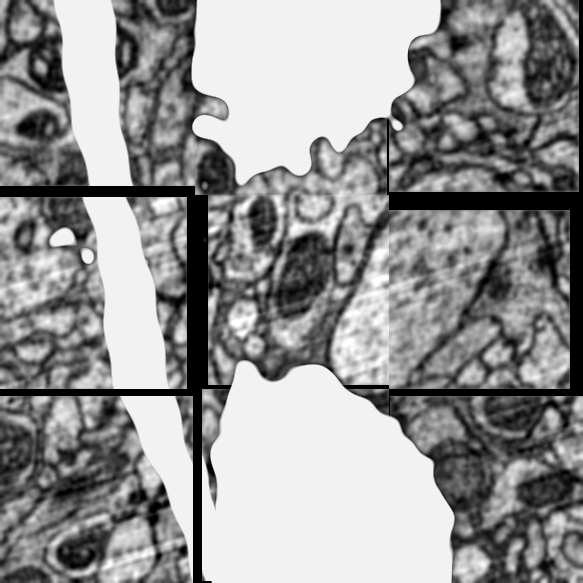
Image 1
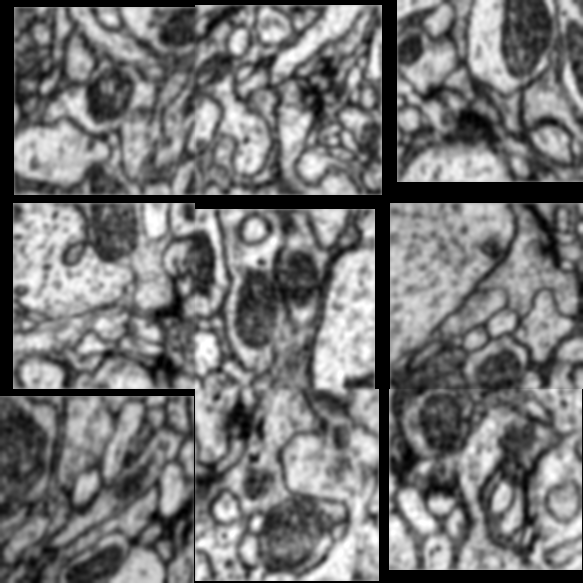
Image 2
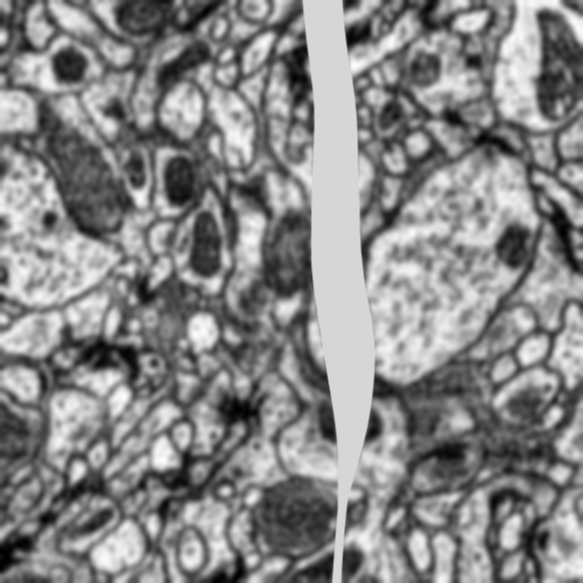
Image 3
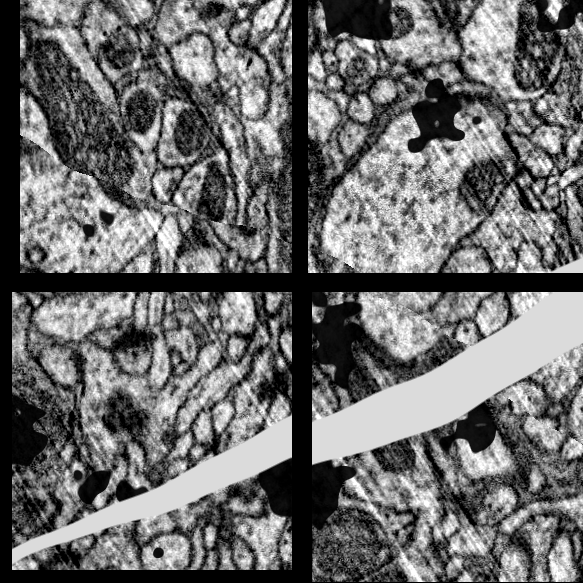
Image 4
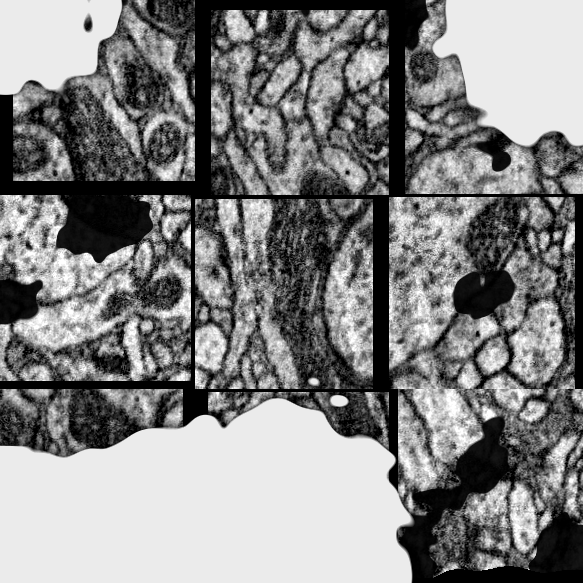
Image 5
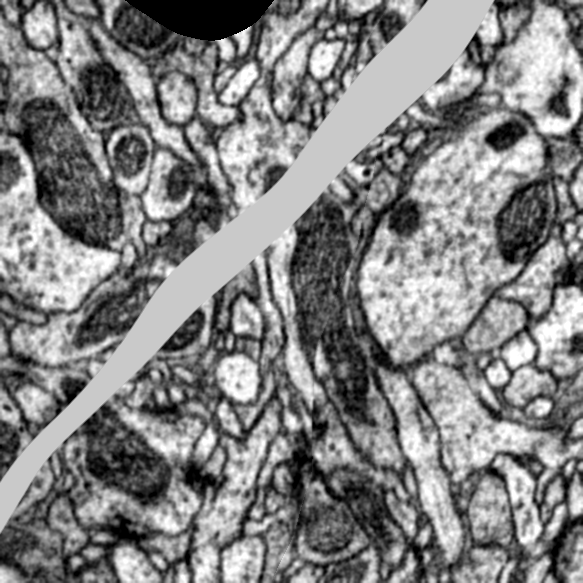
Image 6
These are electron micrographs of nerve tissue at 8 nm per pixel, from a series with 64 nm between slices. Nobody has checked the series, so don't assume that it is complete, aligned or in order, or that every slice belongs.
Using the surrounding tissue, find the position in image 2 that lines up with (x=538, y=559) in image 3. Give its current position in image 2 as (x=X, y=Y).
(x=535, y=520)

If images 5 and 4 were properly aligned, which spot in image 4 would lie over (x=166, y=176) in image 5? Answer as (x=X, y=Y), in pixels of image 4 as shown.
(x=145, y=139)

